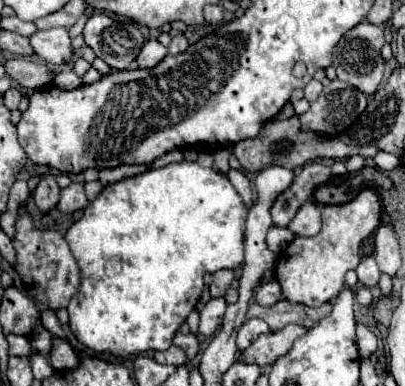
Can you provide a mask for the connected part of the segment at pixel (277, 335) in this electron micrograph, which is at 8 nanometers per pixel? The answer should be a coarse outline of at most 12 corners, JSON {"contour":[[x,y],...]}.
{"contour":[[288,324],[260,336],[244,350],[242,364],[268,366],[306,332]]}

